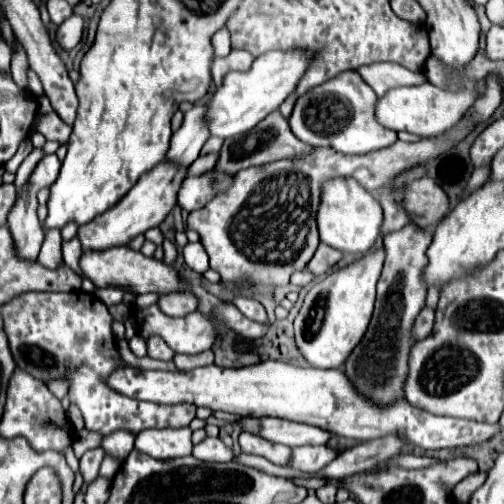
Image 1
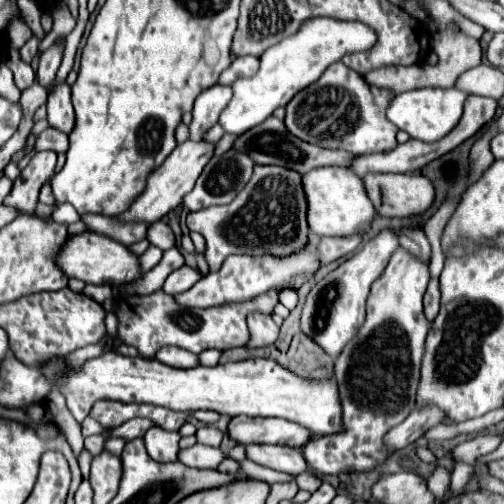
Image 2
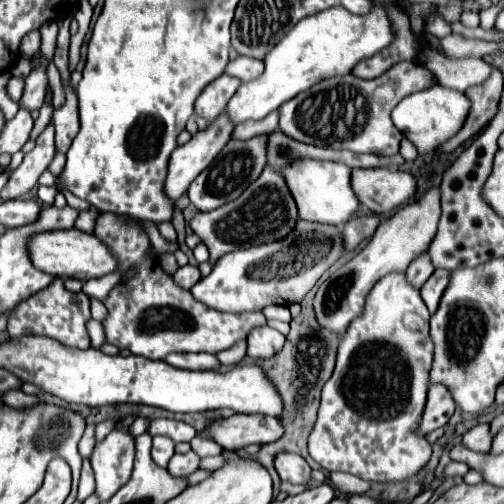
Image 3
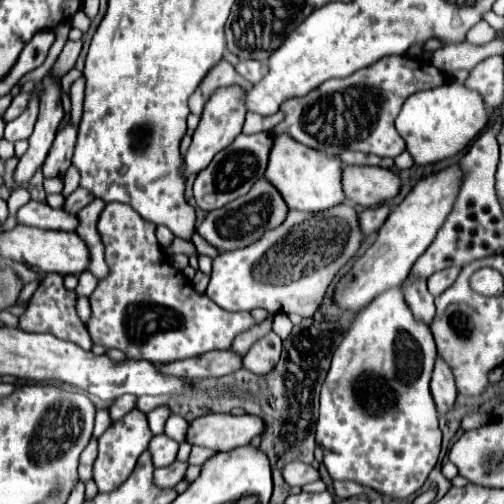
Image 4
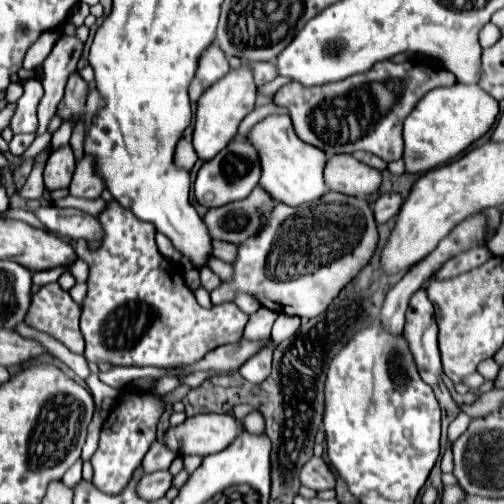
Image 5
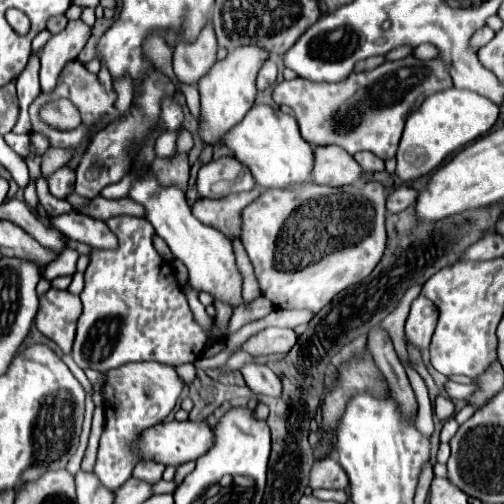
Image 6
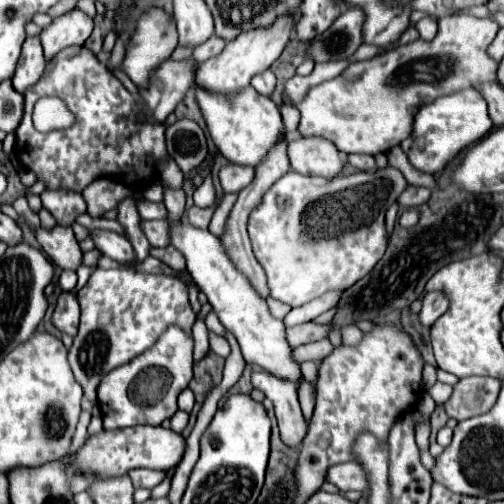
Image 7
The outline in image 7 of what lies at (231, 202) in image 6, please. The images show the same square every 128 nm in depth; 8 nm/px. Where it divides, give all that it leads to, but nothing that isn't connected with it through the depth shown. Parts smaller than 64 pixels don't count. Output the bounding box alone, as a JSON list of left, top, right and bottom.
[186,206,214,228]

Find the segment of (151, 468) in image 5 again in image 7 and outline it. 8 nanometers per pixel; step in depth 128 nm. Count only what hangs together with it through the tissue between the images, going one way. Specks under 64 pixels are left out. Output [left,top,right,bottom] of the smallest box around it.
[128,468,164,488]

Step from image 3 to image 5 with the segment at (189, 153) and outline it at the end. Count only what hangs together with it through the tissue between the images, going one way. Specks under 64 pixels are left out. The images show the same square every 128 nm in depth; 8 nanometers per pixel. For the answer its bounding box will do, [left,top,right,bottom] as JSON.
[194,64,256,160]

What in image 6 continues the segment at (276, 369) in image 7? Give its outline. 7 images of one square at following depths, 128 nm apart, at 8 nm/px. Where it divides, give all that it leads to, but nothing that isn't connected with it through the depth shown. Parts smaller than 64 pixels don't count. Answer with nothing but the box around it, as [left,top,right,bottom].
[130,168,248,308]

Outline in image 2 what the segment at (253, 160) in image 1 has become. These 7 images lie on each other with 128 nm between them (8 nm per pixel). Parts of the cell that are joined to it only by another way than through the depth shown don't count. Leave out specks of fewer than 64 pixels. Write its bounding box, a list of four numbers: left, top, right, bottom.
[234,116,356,174]

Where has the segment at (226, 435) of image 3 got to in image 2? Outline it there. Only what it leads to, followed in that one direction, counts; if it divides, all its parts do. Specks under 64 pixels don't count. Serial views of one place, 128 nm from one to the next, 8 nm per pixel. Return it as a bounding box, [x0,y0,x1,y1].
[228,416,312,448]

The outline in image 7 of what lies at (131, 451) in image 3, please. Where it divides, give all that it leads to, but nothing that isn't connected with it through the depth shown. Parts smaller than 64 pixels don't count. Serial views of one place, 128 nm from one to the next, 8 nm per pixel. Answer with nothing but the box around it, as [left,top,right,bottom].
[98,324,192,430]

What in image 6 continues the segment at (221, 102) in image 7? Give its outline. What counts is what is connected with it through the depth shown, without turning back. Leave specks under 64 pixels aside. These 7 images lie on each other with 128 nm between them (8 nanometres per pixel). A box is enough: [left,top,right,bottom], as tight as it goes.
[222,104,314,188]

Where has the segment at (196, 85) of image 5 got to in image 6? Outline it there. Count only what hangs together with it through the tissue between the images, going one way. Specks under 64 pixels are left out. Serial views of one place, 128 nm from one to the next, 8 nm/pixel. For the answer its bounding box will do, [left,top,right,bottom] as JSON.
[174,22,218,84]

